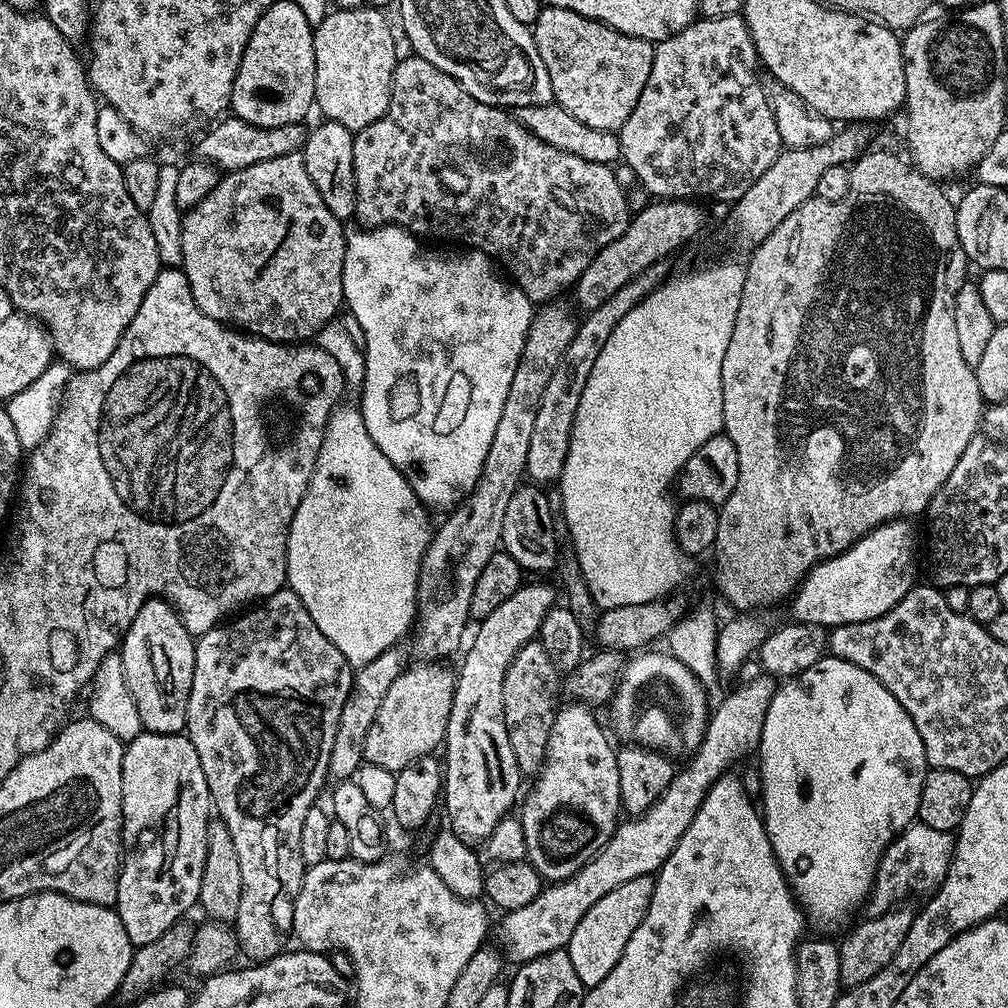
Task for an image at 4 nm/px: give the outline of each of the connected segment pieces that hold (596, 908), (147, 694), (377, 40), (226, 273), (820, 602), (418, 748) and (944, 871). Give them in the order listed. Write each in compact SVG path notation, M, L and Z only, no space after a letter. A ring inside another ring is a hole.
M651 875L630 878L629 881L608 890L604 897L598 898L578 922L566 951L574 966L574 974L578 974L585 989L593 988L595 984L602 982L602 978L606 978L606 974L614 968L626 942L630 942L630 934L638 930L650 906L655 885L655 879Z
M153 598L144 604L118 648L124 677L138 710L140 727L158 736L175 736L185 731L189 673L194 666L196 645L167 599Z
M361 6L358 8L340 8L336 12L329 11L321 24L315 25L314 62L316 63L315 107L320 108L324 120L333 120L342 126L359 130L370 126L378 118L386 114L392 103L392 79L396 73L398 42L392 37L389 21L384 21L385 13L375 6Z
M291 152L288 156L270 158L266 162L257 162L254 166L246 166L237 172L230 172L221 175L214 187L202 198L193 208L187 209L182 216L181 226L181 258L182 271L188 280L188 285L192 291L192 297L201 313L207 319L223 318L231 322L235 327L245 333L266 340L279 342L296 342L303 332L319 329L325 322L331 321L336 312L336 308L341 307L343 287L340 284L340 275L344 271L344 245L346 243L346 233L338 228L330 243L326 242L326 232L330 231L338 218L322 202L320 195L314 190L314 184L310 182L310 174L306 174L304 158L300 152Z
M911 523L881 525L839 556L817 563L804 577L802 591L795 597L797 606L804 611L803 623L811 626L862 623L880 616L900 600L906 591L906 583L896 573L896 567L903 562L912 544L912 528L908 524Z
M440 662L417 664L414 668L405 667L400 676L394 678L366 733L365 761L392 773L439 749L448 731L448 715L452 712L452 693L456 691L457 673L443 668L444 664ZM420 716L436 716L436 728L428 728Z
M913 822L884 851L880 868L876 871L875 887L884 896L908 896L911 892L935 893L948 878L955 850L956 836L953 833Z

